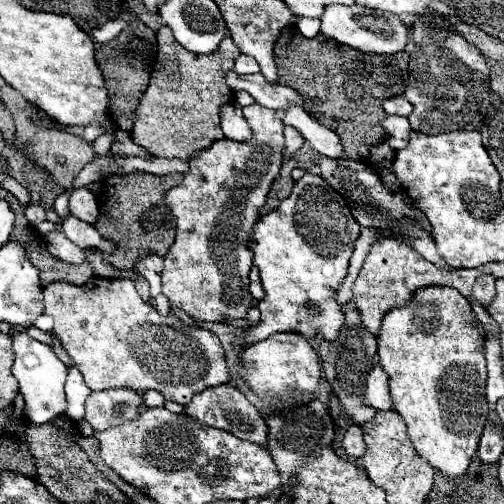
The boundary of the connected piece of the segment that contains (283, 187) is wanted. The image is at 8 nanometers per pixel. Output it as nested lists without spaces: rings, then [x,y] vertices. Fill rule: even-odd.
[[[290,159],[290,161],[284,161],[284,163],[282,163],[280,175],[274,179],[274,183],[272,183],[272,191],[268,193],[266,205],[258,211],[258,217],[264,217],[266,213],[274,211],[274,209],[280,205],[280,201],[284,201],[284,199],[290,195],[292,185],[294,185],[294,179],[290,177],[290,173],[292,173],[292,169],[294,169],[294,167],[296,167],[294,159]]]

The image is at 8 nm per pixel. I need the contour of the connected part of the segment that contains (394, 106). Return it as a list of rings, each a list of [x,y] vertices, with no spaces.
[[[394,95],[394,97],[384,99],[384,111],[388,115],[404,115],[404,117],[408,117],[412,113],[412,105],[404,95]]]

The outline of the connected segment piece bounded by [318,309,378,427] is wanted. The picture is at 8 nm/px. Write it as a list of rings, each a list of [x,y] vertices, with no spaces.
[[[344,309],[346,321],[344,327],[340,329],[340,337],[336,341],[322,341],[318,355],[322,359],[322,369],[324,375],[334,391],[334,395],[340,399],[346,415],[356,423],[364,425],[370,423],[376,417],[376,409],[368,407],[364,403],[364,393],[366,393],[366,377],[372,367],[372,359],[376,355],[376,337],[366,331],[366,327],[360,323],[360,315],[354,309]]]

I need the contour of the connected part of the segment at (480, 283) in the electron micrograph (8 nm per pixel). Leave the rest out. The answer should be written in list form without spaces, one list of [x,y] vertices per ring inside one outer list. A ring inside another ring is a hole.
[[[480,275],[474,283],[474,291],[472,291],[472,301],[482,305],[484,309],[488,309],[488,305],[494,301],[496,297],[496,289],[494,289],[494,275]]]

